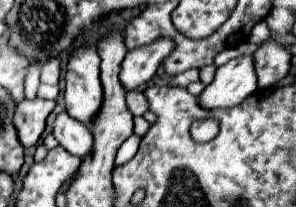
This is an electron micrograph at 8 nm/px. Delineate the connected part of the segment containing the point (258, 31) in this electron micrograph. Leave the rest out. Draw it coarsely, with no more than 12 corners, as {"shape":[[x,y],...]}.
{"shape":[[264,21],[258,22],[248,36],[248,42],[260,44],[270,37]]}

